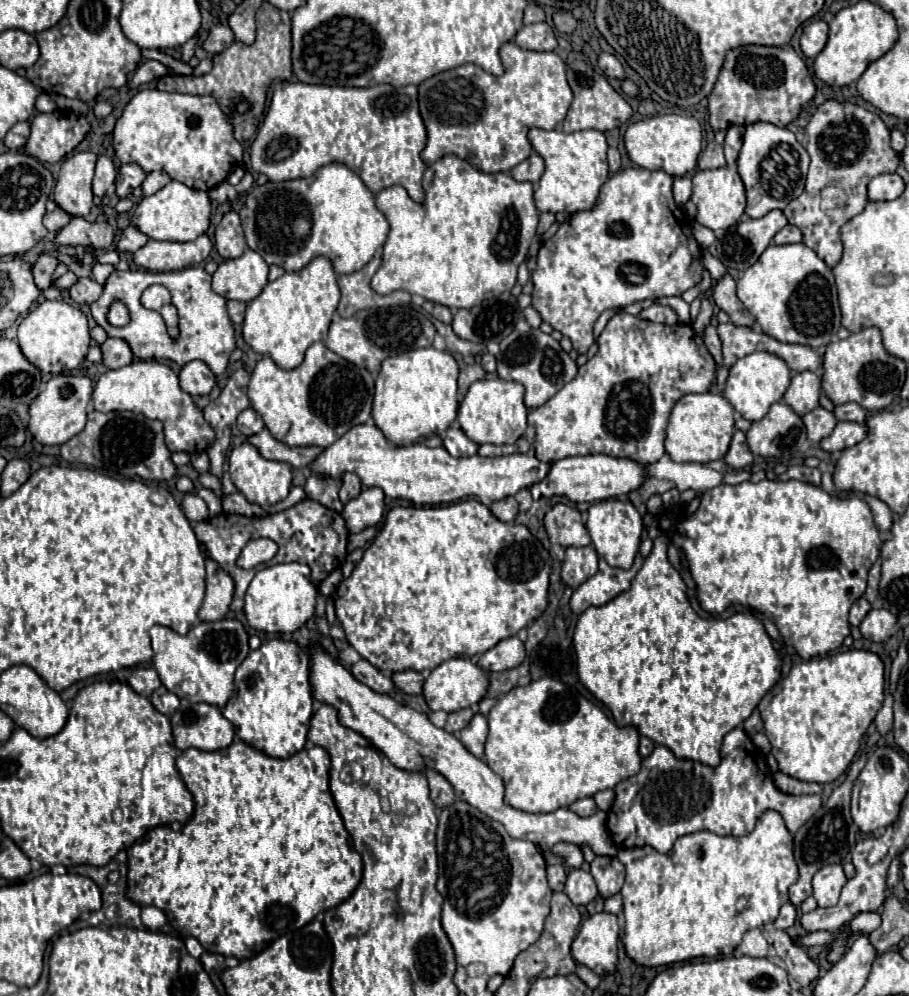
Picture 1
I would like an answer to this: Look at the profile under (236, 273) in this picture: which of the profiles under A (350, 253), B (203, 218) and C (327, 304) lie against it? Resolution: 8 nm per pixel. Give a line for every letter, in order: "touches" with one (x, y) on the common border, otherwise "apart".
A: touches (259, 254)
B: apart
C: touches (259, 293)

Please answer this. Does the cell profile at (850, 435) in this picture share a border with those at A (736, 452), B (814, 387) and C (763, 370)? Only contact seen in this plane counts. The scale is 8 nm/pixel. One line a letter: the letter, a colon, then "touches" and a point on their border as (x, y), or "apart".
A: apart
B: apart
C: apart

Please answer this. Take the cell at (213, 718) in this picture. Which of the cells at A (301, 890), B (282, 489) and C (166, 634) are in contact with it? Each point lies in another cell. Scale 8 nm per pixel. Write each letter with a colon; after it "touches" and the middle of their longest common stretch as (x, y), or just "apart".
A: touches (206, 750)
B: apart
C: touches (203, 702)

